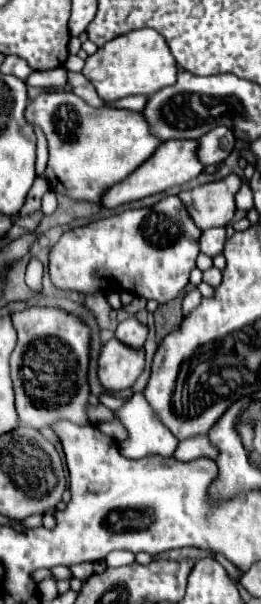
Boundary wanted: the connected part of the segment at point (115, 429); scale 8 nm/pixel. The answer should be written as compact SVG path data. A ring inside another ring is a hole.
M108 421L108 423L100 423L100 425L96 425L102 433L106 433L106 435L110 435L112 439L116 439L116 441L124 441L126 437L128 437L128 433L126 433L126 429L118 423L118 421Z

